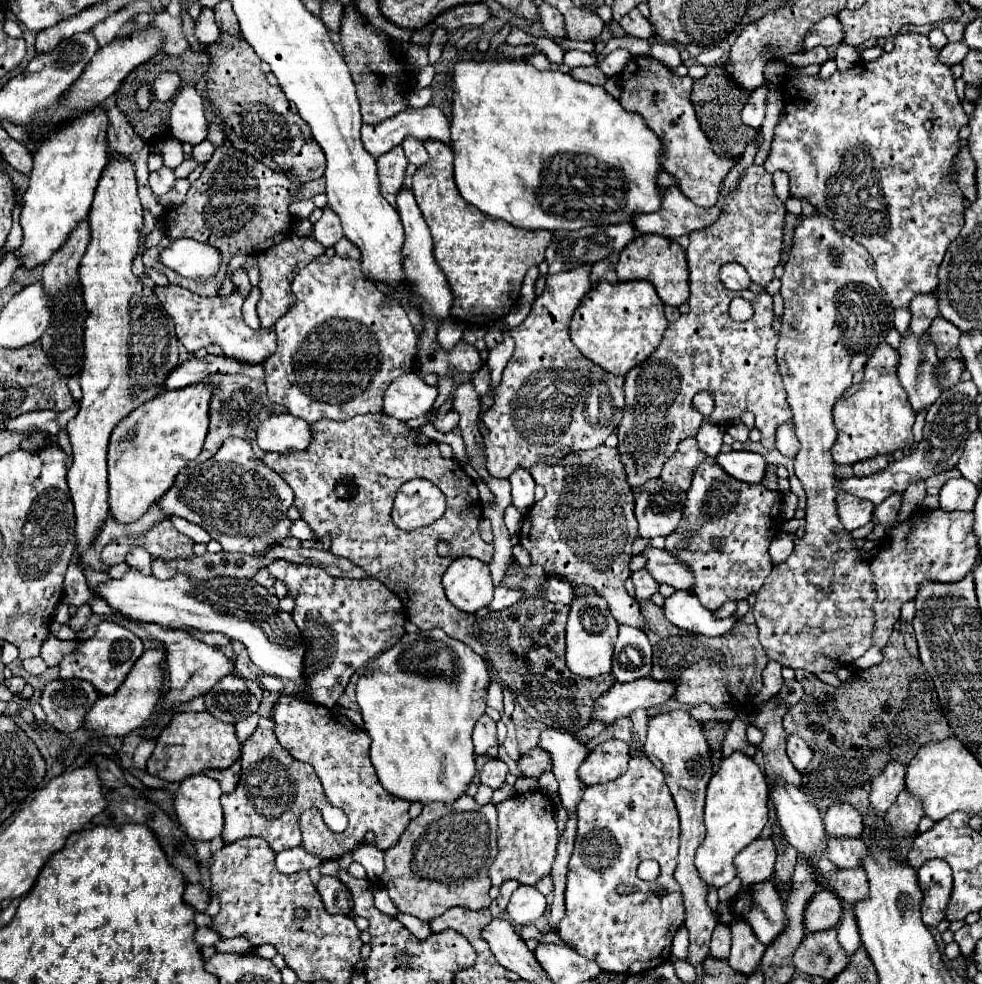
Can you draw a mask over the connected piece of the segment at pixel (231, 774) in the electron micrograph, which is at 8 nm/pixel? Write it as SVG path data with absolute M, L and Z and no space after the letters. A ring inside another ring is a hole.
M236 760L230 768L224 768L224 770L206 770L204 774L214 778L214 780L218 780L218 784L220 784L224 794L234 792L236 784L238 784L238 778L240 778L240 760Z

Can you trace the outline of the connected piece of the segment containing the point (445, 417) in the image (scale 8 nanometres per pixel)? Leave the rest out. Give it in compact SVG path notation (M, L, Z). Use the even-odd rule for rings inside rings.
M450 410L446 414L440 414L436 420L434 420L434 428L438 432L452 432L454 428L458 426L458 412L456 410Z

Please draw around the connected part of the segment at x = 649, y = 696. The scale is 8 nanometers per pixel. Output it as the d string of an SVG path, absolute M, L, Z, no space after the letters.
M652 676L632 680L626 684L616 682L614 688L610 688L604 696L596 700L594 720L612 724L622 716L630 716L632 710L664 704L668 698L674 696L674 692L676 692L676 686L672 682L666 682L666 680L658 682L658 680L652 680Z

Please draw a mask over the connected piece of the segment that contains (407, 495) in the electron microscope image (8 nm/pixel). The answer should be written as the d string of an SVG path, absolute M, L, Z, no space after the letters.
M428 480L406 482L394 500L392 520L402 530L430 526L446 510L446 500L440 488Z

